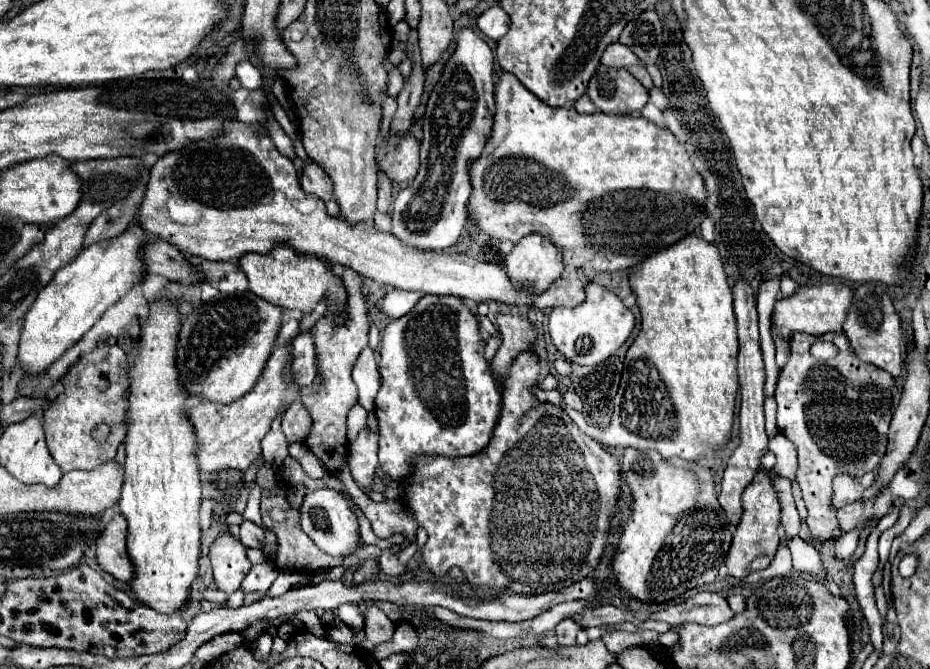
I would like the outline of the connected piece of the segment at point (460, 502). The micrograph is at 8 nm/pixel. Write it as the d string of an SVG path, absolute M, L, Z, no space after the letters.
M526 351L522 355L518 355L518 359L514 361L514 365L510 367L510 377L504 383L504 393L502 393L502 415L496 423L494 435L488 443L486 449L482 449L476 455L470 457L458 457L458 459L448 459L448 457L424 457L422 461L418 459L414 465L414 473L412 477L406 477L408 483L404 483L404 501L406 507L414 513L416 521L420 527L424 527L428 531L428 541L422 549L422 557L424 557L424 565L436 575L442 577L448 573L448 569L452 567L460 567L466 575L466 579L470 581L470 585L474 587L498 587L498 589L510 589L514 593L522 593L522 595L542 595L548 591L556 591L562 587L570 587L578 581L582 581L584 577L590 575L590 571L594 571L594 567L600 561L600 555L604 551L606 539L608 539L608 527L610 527L610 517L616 511L616 503L620 497L620 469L618 469L618 461L592 437L588 437L584 431L580 431L574 421L564 413L562 407L558 405L548 405L548 403L540 403L532 393L530 393L530 385L536 383L538 377L538 359L532 351Z

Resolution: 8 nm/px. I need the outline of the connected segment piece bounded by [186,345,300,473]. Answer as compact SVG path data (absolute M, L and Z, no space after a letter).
M278 345L272 351L254 389L246 393L240 401L234 401L230 405L218 405L218 403L210 403L197 396L190 397L186 405L186 417L194 425L194 431L198 433L196 457L198 457L200 471L216 473L226 467L248 471L252 465L258 463L258 459L262 457L260 441L268 433L272 419L278 415L282 401L292 403L294 399L300 397L298 383L296 381L286 383L282 377L282 367L286 361L292 361L292 357L288 355L284 345Z

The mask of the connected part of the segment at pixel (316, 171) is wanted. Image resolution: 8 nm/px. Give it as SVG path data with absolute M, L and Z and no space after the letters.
M306 163L302 171L302 189L318 195L324 203L332 199L332 181L318 163Z

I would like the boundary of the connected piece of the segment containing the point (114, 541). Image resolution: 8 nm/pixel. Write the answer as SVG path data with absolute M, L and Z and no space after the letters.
M114 515L104 527L102 535L96 539L96 559L98 565L114 579L128 583L134 575L130 557L126 553L126 519L124 515Z

